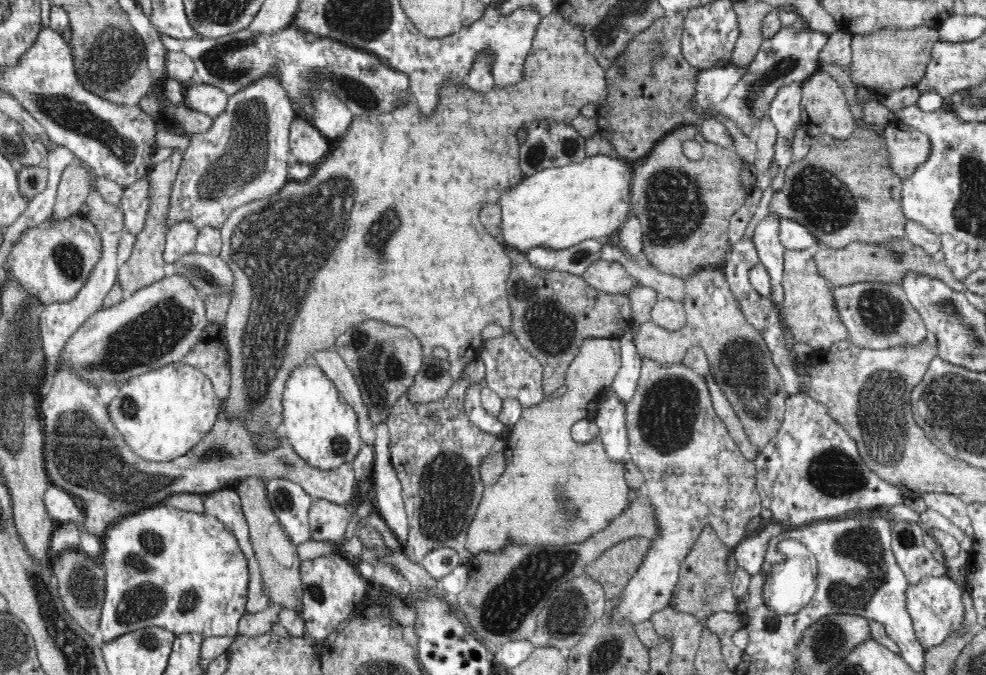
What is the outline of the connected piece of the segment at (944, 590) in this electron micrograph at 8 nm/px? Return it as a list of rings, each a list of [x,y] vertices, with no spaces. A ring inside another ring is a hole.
[[[949,574],[924,576],[919,583],[908,584],[905,592],[908,614],[912,619],[916,640],[924,651],[932,650],[946,642],[946,638],[958,638],[964,622],[964,601],[962,589]]]

